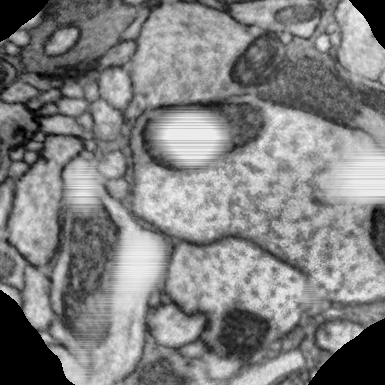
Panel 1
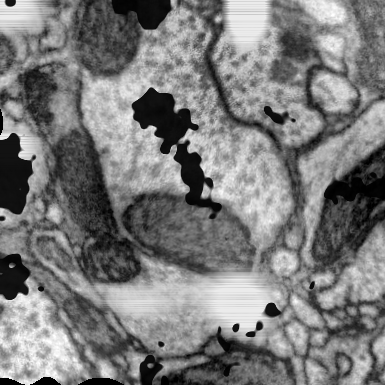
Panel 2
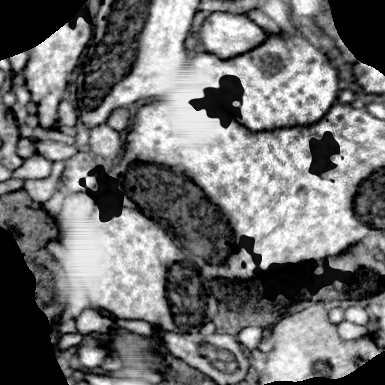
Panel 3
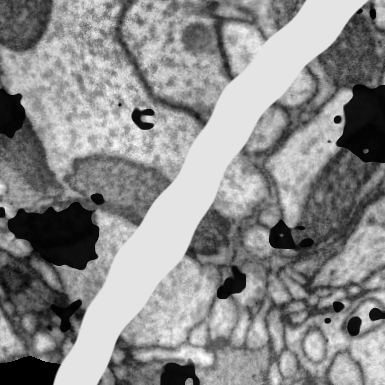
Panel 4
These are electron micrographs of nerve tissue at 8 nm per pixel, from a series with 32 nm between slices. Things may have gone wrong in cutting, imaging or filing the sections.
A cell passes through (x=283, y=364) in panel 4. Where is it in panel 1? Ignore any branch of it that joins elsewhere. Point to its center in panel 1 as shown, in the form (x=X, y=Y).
(x=18, y=92)

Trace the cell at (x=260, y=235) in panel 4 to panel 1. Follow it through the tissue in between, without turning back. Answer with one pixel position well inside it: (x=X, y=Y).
(x=112, y=166)

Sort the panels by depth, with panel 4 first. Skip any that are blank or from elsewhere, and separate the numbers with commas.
4, 3, 2, 1

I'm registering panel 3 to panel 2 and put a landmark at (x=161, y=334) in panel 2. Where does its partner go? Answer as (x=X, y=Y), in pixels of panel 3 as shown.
(x=108, y=285)

